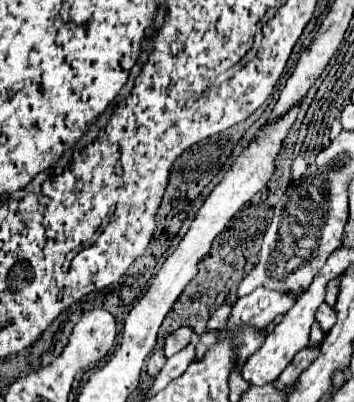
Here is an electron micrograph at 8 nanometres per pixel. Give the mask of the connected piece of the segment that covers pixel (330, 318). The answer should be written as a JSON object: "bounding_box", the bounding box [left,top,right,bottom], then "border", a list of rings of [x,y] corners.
{"bounding_box":[316,303,336,333],"border":[[[322,303],[316,311],[316,321],[322,329],[322,333],[328,333],[328,327],[332,327],[332,323],[336,323],[336,315],[332,311],[332,307],[328,307],[326,303]]]}

